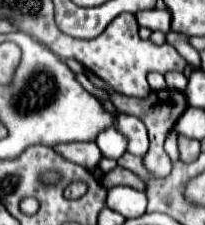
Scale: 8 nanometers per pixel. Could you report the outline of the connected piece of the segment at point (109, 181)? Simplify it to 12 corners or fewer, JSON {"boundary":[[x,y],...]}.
{"boundary":[[115,167],[101,177],[107,189],[117,185],[145,191],[147,181],[139,175]]}

